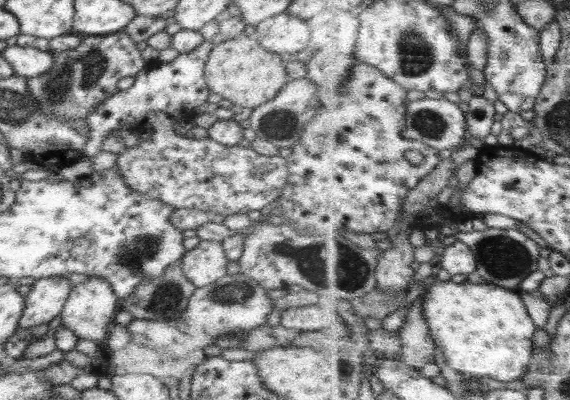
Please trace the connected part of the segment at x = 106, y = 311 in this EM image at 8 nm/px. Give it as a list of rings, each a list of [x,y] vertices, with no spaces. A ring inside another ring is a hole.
[[[89,277],[82,284],[73,286],[68,300],[64,304],[61,315],[61,326],[73,332],[78,338],[87,338],[97,344],[106,340],[114,317],[121,310],[118,298],[113,293],[112,287],[102,279]]]

